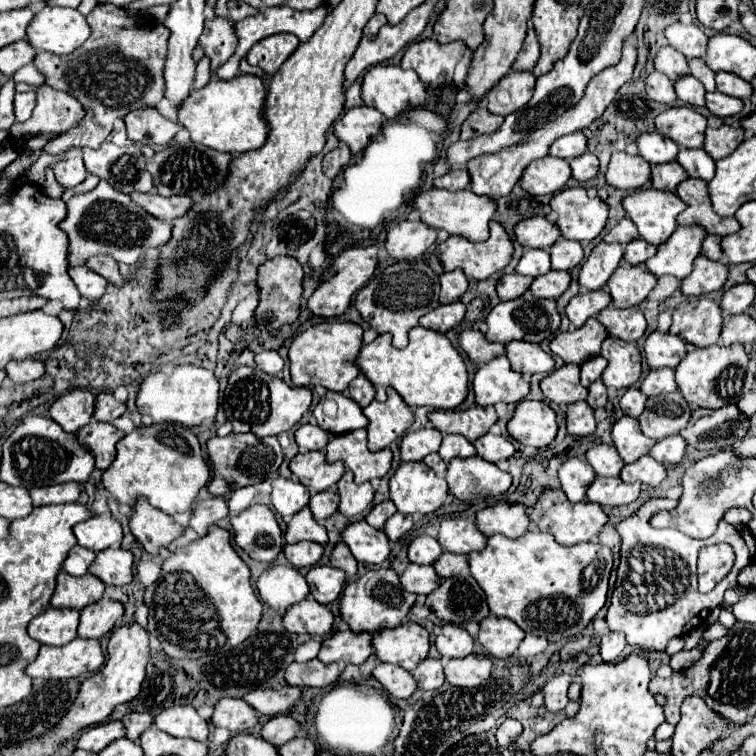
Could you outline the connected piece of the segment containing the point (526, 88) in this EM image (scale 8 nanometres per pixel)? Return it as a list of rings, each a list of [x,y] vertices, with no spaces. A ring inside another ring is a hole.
[[[511,70],[507,76],[503,76],[495,88],[487,94],[487,108],[493,114],[507,116],[519,108],[523,108],[529,98],[533,96],[535,88],[535,76],[533,72],[517,72]]]

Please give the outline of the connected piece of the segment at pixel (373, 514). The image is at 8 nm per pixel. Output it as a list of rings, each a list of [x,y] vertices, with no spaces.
[[[387,500],[387,502],[381,502],[381,504],[373,506],[373,510],[367,514],[365,520],[367,520],[367,524],[371,524],[373,528],[383,530],[387,518],[391,518],[395,512],[397,512],[397,508],[391,504],[391,500]]]

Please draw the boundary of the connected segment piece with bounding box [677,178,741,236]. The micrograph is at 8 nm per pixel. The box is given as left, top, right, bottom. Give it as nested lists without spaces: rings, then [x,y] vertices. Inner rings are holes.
[[[687,178],[685,182],[679,184],[677,196],[687,204],[687,210],[679,216],[681,220],[677,218],[679,224],[699,224],[707,230],[707,234],[717,234],[717,236],[739,232],[741,224],[735,218],[721,218],[713,212],[705,180]]]

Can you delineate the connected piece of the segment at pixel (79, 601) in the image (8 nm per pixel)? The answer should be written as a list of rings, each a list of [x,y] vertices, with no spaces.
[[[59,572],[51,606],[83,610],[85,606],[101,600],[103,590],[105,590],[105,584],[101,584],[101,580],[97,580],[97,576],[93,574],[75,578],[75,576],[69,576],[67,572]]]

